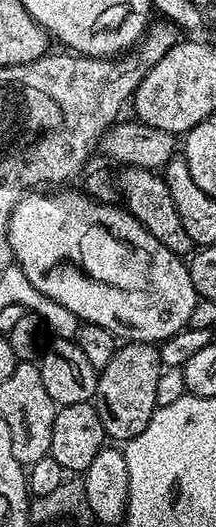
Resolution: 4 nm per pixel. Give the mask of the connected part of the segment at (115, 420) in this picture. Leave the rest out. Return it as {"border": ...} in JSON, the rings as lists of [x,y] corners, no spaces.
{"border":[[[129,341],[117,347],[109,365],[99,371],[94,403],[105,435],[111,441],[126,444],[149,425],[157,408],[155,391],[163,369],[160,352],[155,345]]]}

